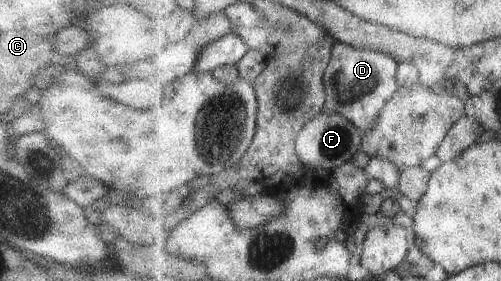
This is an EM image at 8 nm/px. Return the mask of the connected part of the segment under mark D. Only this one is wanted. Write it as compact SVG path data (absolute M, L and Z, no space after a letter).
M337 42L332 47L332 59L325 73L325 112L341 113L363 133L375 131L379 115L399 90L399 63L389 53Z

